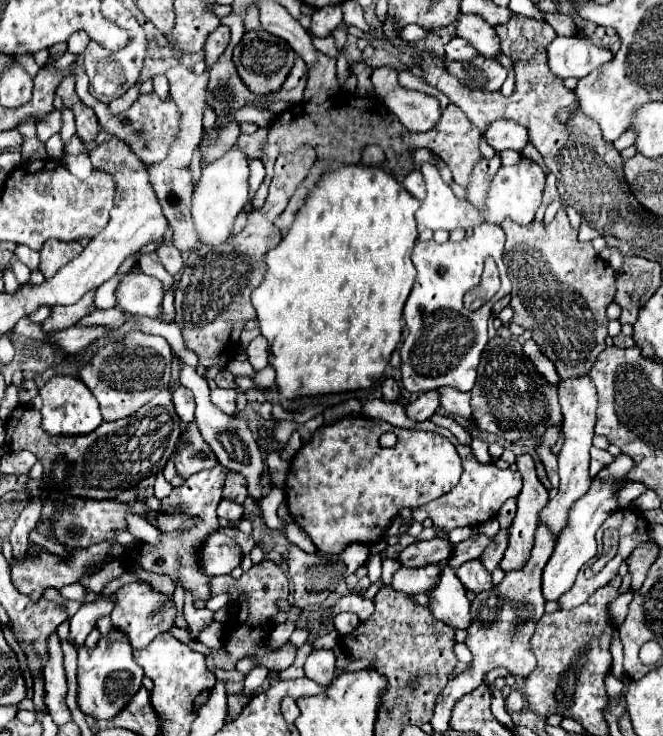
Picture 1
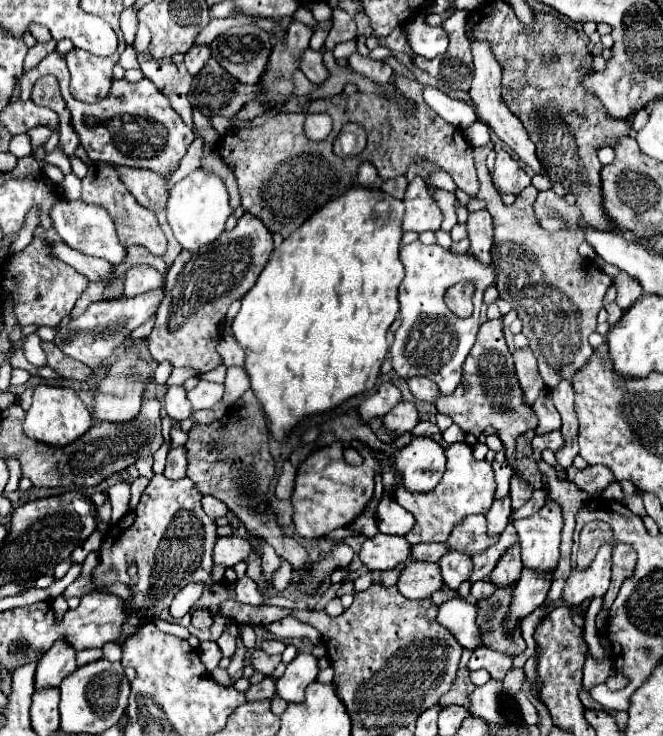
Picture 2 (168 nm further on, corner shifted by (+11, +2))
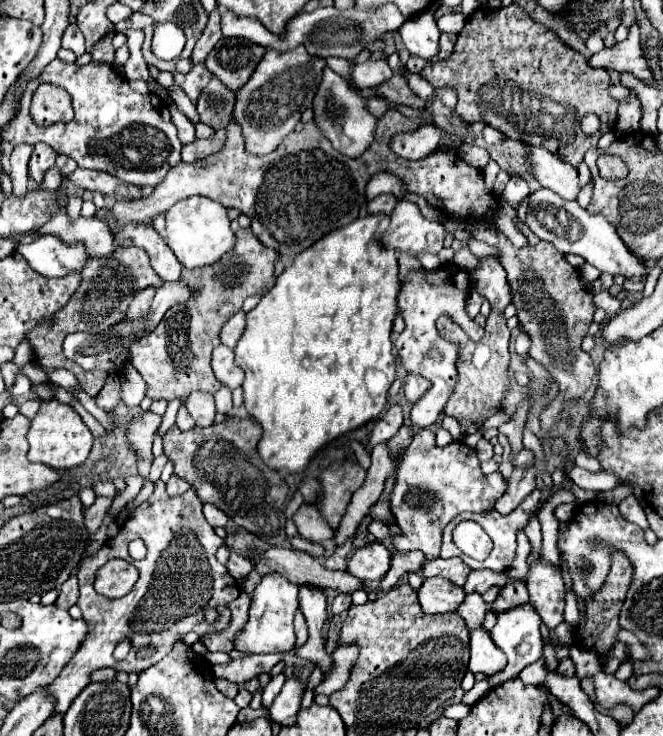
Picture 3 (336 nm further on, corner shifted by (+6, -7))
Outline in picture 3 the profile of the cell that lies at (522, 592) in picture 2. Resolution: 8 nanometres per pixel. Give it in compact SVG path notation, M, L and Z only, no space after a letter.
M529 604L525 608L513 608L513 612L497 616L497 624L491 630L491 640L495 642L497 648L505 652L509 660L507 668L503 670L507 680L519 676L519 672L527 664L535 662L543 654L539 626L541 620L537 620L537 614L533 612L533 608L529 608Z

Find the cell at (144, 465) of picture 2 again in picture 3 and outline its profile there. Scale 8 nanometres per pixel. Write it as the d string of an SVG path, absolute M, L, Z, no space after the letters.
M146 411L143 416L137 416L135 420L131 420L125 436L131 442L131 448L135 450L135 454L139 454L141 458L153 460L151 444L153 444L153 434L157 432L159 424L161 424L161 416L151 411Z

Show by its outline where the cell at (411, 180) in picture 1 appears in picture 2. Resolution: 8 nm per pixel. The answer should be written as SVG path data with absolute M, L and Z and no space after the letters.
M396 177L396 179L392 179L392 181L384 181L384 183L382 183L382 191L390 193L392 197L398 197L398 199L404 197L406 187L408 187L408 179L406 179L406 177Z

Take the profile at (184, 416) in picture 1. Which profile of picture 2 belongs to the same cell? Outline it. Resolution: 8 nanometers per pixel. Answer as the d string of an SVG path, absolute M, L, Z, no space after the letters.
M178 385L168 387L168 391L164 395L164 409L166 409L168 417L172 417L176 421L188 419L190 413L192 413L192 407L188 403L186 389L184 387L178 387Z

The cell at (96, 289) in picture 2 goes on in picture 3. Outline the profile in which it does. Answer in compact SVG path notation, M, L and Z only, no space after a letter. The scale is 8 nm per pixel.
M117 246L111 256L87 258L85 266L81 270L81 284L75 290L75 294L69 298L69 302L61 310L57 310L51 320L37 324L35 328L31 328L25 334L25 340L33 348L33 358L37 360L37 364L43 370L57 370L57 368L71 370L79 378L81 388L89 396L97 396L109 374L103 372L103 370L83 370L81 366L67 360L63 356L63 350L61 350L65 336L71 334L71 332L89 332L89 334L109 332L113 328L113 324L119 324L121 320L125 320L125 312L127 312L127 306L129 306L127 298L131 298L141 288L149 288L149 286L159 288L161 284L163 282L153 272L153 268L149 264L149 256L143 248L135 248L135 246L121 248L121 246Z

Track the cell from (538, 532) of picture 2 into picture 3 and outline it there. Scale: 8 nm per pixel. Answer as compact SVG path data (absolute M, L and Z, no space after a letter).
M535 562L529 568L527 576L527 588L529 588L529 602L535 608L535 612L541 616L543 624L553 630L557 624L561 624L563 610L565 610L565 586L561 578L561 568Z

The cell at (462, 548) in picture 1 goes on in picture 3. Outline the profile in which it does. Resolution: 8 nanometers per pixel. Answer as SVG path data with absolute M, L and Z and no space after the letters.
M395 552L391 558L391 568L385 574L381 586L373 592L369 592L369 600L375 600L375 594L379 590L389 590L397 584L397 580L405 574L405 572L421 572L421 564L425 562L425 556L421 556L421 552Z

